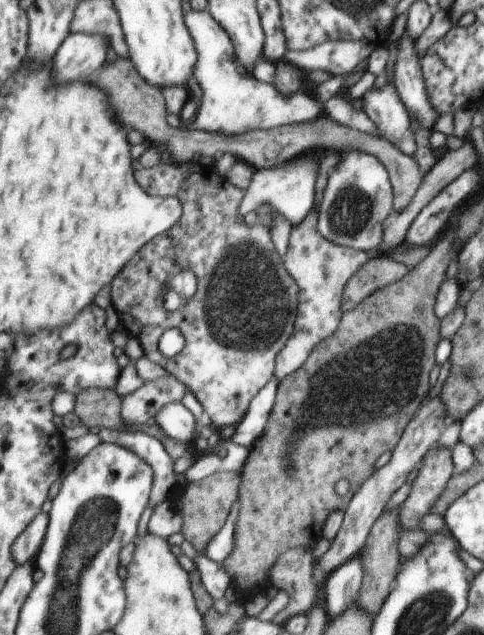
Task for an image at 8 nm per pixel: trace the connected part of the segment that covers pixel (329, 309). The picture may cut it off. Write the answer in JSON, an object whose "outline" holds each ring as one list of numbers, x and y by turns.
{"outline":[[314,205,299,224,290,228,287,248,282,262,299,284,299,312,296,313,295,331,275,360,275,378,280,381,303,365,310,350,338,330,342,320,341,297,348,278,367,260,364,250,339,246,325,240,316,229,317,210]]}

